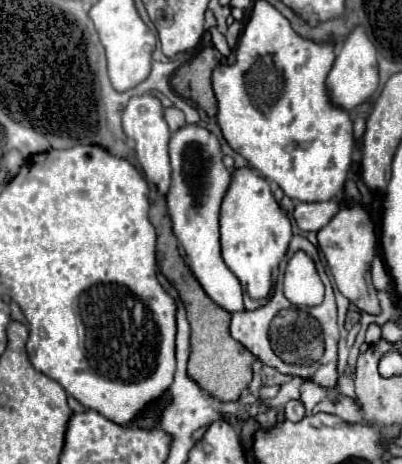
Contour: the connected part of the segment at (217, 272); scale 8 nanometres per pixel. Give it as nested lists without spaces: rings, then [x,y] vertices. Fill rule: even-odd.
[[[183,126],[171,134],[171,188],[167,192],[167,210],[173,222],[173,234],[189,256],[189,268],[197,276],[207,296],[229,312],[241,312],[243,288],[235,274],[223,264],[219,244],[219,206],[229,188],[231,174],[223,166],[223,152],[219,140],[201,126]]]

